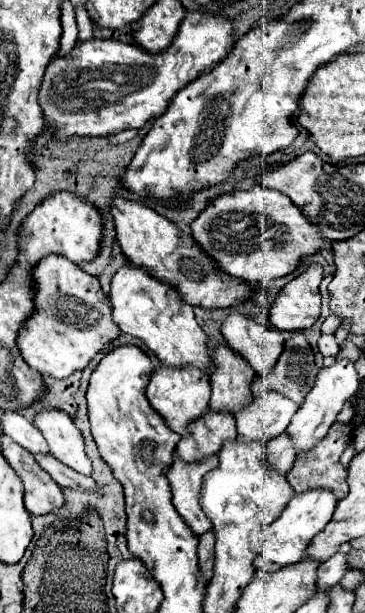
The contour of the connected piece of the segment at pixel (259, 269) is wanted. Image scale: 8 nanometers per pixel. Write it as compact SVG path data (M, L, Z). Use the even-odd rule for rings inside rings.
M254 184L250 190L236 190L230 194L222 194L214 198L190 224L192 238L198 242L198 246L220 266L222 272L228 276L246 280L246 282L260 282L268 278L280 278L290 274L302 256L314 254L324 246L324 238L312 230L312 224L302 216L300 208L292 204L292 200L272 188L264 188L260 184Z

